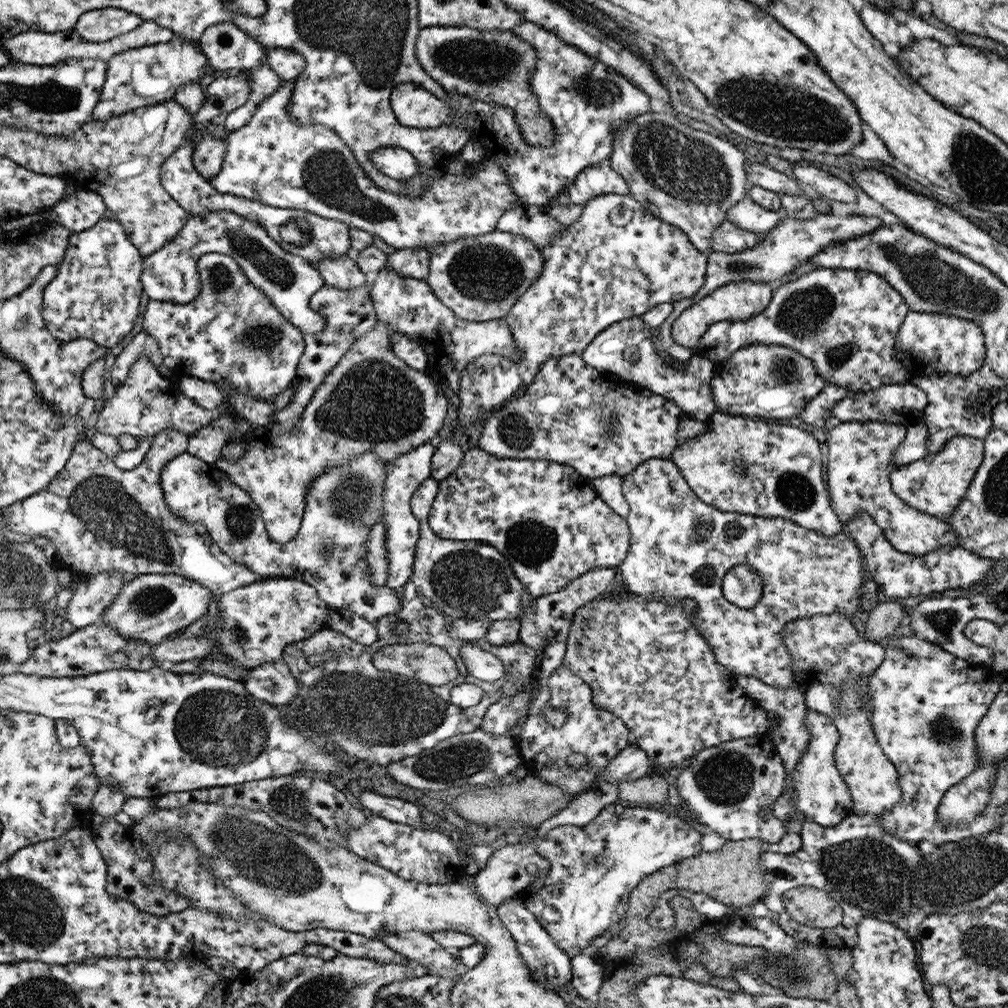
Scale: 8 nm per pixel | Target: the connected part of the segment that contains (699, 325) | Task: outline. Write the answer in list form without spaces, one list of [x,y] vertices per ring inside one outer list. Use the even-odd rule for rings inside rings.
[[[754,281],[728,282],[718,289],[710,291],[710,294],[682,311],[682,314],[674,321],[672,336],[680,346],[686,346],[692,351],[700,344],[702,334],[706,334],[706,330],[712,324],[754,317],[768,306],[770,300],[772,300],[772,294],[773,291],[770,286],[764,283]]]

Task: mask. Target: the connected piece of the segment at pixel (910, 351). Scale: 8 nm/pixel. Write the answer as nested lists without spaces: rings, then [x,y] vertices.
[[[909,310],[902,325],[900,325],[898,335],[896,335],[896,361],[903,365],[907,374],[912,378],[942,373],[967,376],[982,367],[985,356],[986,344],[980,326],[972,320],[958,318],[958,316]]]

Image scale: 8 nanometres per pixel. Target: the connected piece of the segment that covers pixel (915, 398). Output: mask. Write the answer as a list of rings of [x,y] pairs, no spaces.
[[[911,383],[884,384],[879,388],[867,392],[848,394],[840,400],[828,413],[830,418],[844,422],[886,422],[892,425],[908,427],[921,427],[921,420],[928,400],[926,394]]]

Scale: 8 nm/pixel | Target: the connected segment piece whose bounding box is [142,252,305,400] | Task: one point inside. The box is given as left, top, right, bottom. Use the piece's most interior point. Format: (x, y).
(231, 334)

